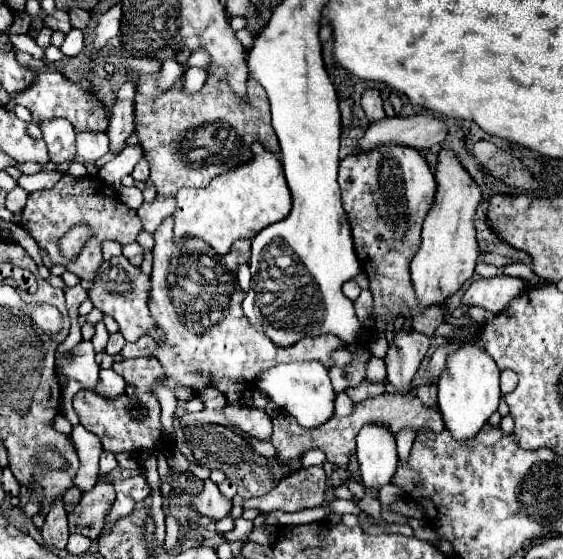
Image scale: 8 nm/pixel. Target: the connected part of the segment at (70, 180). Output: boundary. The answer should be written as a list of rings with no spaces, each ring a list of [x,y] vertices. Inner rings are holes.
[[[64,175],[52,189],[34,191],[28,195],[28,203],[22,211],[22,227],[38,241],[40,249],[48,253],[52,263],[62,263],[68,271],[90,281],[94,279],[103,261],[101,250],[103,240],[110,239],[110,241],[118,241],[120,245],[126,245],[136,241],[138,233],[142,231],[140,217],[136,215],[134,209],[130,209],[120,201],[116,189],[112,189],[108,183],[100,181],[98,177],[76,179],[72,175]],[[76,225],[88,225],[94,233],[82,248],[80,255],[68,261],[59,253],[58,243]]]

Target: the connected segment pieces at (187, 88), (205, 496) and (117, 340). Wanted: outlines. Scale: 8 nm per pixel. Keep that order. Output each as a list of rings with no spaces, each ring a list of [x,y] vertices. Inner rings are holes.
[[[188,67],[184,75],[184,93],[196,93],[206,81],[206,71],[202,67]]]
[[[210,479],[203,480],[203,483],[204,489],[188,501],[188,507],[194,509],[196,513],[206,515],[206,517],[216,519],[216,521],[226,517],[230,513],[230,509],[232,509],[232,501],[228,501],[218,491],[218,485],[214,485]]]
[[[114,333],[114,335],[110,335],[110,339],[108,339],[106,353],[108,353],[108,355],[118,355],[118,353],[122,351],[122,347],[124,347],[124,345],[126,345],[124,337],[122,337],[120,333]]]

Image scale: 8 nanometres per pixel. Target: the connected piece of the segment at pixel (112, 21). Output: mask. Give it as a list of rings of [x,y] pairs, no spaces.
[[[112,5],[98,21],[98,27],[94,29],[94,49],[106,47],[106,43],[118,35],[120,31],[120,19],[122,19],[122,5]]]

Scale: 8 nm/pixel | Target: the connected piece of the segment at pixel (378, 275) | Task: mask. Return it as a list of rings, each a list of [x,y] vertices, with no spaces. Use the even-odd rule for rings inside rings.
[[[400,145],[358,151],[340,161],[338,183],[342,189],[342,205],[352,227],[354,249],[358,253],[364,273],[370,279],[370,291],[374,295],[374,309],[367,329],[374,332],[386,331],[386,323],[394,318],[389,311],[395,311],[393,309],[397,307],[396,304],[390,306],[390,303],[405,305],[405,302],[400,300],[406,300],[408,307],[411,308],[414,330],[432,337],[436,327],[444,321],[442,307],[436,305],[432,309],[418,311],[408,271],[408,263],[420,249],[420,225],[428,209],[432,207],[436,195],[436,181],[426,159],[418,149]]]

